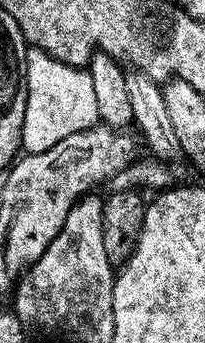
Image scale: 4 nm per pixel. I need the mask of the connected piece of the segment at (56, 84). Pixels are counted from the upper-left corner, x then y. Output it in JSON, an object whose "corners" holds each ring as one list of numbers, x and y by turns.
{"corners":[[27,48,22,149,26,153,48,151,48,147,56,147,60,139,68,139,68,135,76,135,76,131,84,131,97,124,96,94,89,68,64,63,43,49]]}

